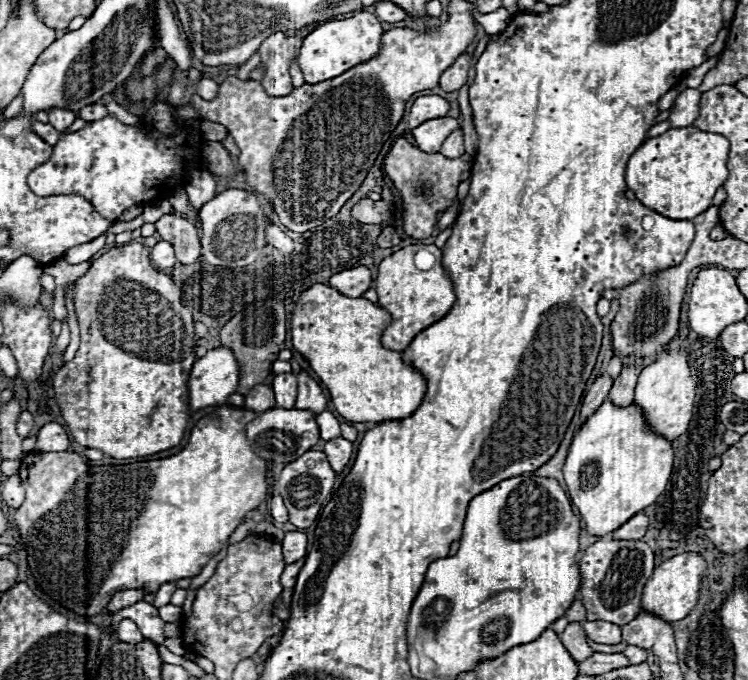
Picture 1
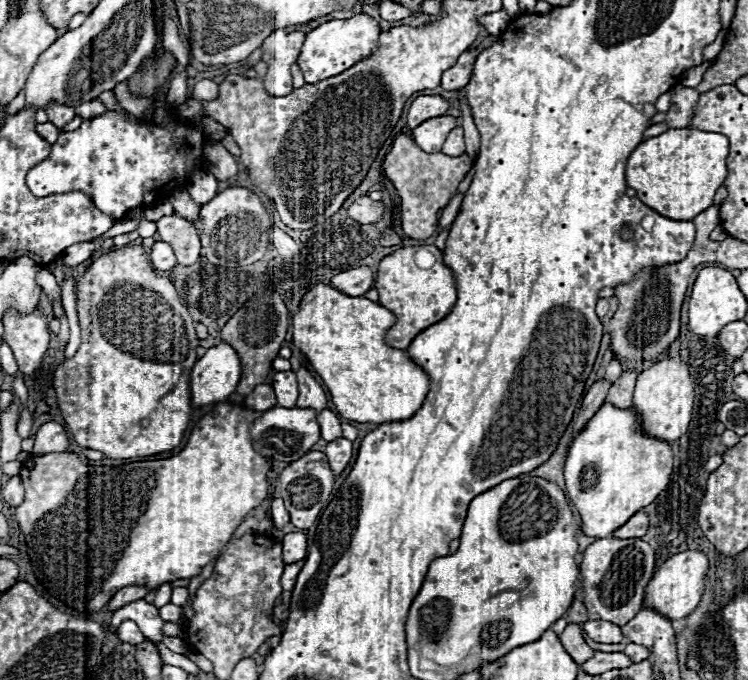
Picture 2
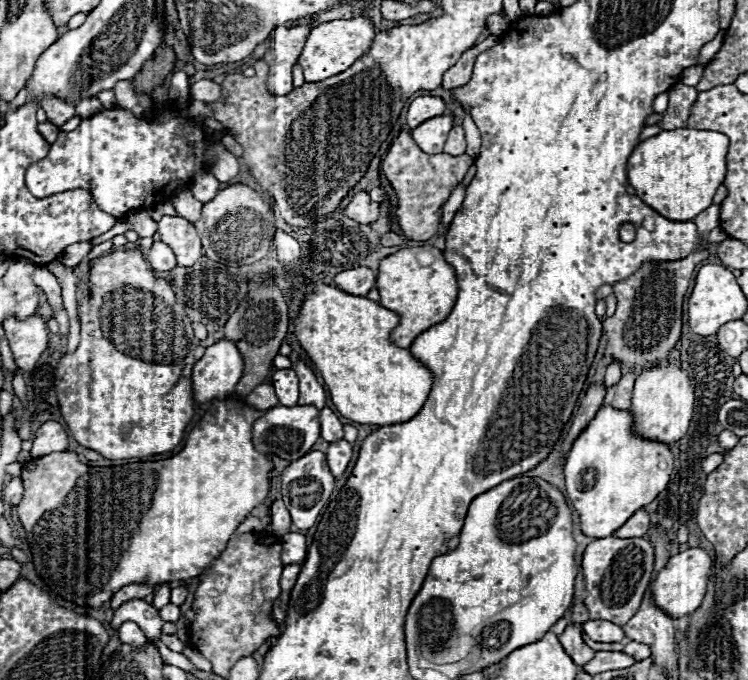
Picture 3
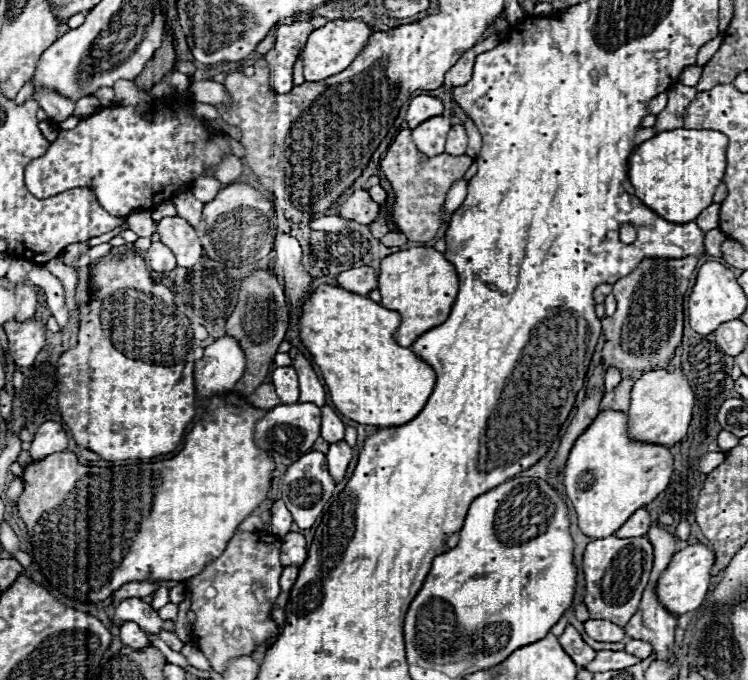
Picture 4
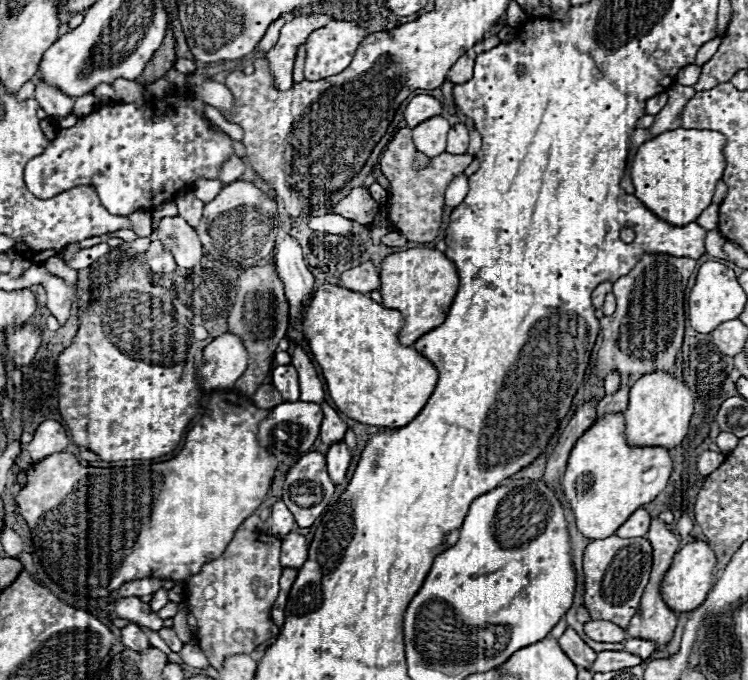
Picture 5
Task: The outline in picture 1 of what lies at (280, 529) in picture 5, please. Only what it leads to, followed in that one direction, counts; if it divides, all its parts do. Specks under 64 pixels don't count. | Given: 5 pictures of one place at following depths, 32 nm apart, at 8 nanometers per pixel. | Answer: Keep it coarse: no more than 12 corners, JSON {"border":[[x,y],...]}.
{"border":[[280,496],[268,500],[268,514],[278,524],[288,522]]}

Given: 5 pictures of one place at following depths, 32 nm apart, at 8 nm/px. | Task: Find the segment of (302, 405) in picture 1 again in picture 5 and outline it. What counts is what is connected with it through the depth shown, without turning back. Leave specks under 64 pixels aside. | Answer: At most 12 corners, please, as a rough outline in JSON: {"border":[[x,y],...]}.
{"border":[[294,348],[292,366],[300,376],[300,400],[324,402],[324,388],[310,358]]}

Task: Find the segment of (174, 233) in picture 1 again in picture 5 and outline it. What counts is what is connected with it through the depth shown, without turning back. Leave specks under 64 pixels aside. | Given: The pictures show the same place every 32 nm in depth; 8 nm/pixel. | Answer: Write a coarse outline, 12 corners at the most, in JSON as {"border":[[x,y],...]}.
{"border":[[180,216],[162,218],[156,234],[180,268],[204,256],[196,230]]}

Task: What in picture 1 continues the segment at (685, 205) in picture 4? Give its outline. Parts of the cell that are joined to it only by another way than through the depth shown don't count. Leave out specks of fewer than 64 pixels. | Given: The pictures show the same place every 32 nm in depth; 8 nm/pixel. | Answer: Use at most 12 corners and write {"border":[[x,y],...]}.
{"border":[[694,126],[648,138],[626,186],[692,220],[728,180],[728,140]]}

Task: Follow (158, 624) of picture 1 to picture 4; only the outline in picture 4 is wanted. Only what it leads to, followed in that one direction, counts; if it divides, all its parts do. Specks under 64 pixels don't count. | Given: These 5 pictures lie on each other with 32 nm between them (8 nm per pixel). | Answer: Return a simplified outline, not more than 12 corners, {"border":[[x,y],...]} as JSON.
{"border":[[138,598],[116,606],[112,624],[136,622],[146,634],[160,634],[164,620]]}

